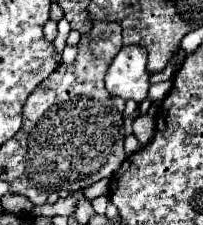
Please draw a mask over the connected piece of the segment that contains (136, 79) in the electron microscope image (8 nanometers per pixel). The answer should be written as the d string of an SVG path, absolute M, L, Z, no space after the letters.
M124 45L116 57L113 59L105 78L105 88L114 94L114 96L120 96L124 100L132 98L136 102L142 102L148 94L148 88L150 88L150 82L148 82L150 74L146 70L146 52L142 50L142 46L138 45Z

